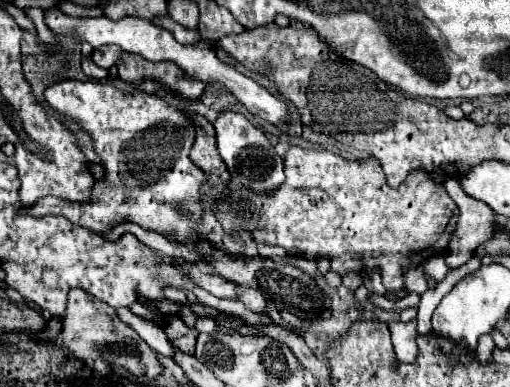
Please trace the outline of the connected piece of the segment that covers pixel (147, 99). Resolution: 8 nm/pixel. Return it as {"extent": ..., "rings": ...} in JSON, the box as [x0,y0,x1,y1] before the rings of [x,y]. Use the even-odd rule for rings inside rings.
{"extent":[20,80,202,242],"rings":[[[64,80],[50,86],[44,96],[52,108],[76,118],[90,132],[94,150],[104,160],[106,180],[98,182],[92,202],[88,204],[47,196],[20,210],[22,214],[60,215],[94,232],[108,232],[118,222],[130,220],[142,228],[164,234],[170,240],[190,242],[190,238],[202,238],[202,234],[194,230],[200,224],[198,198],[202,172],[188,158],[196,128],[182,110],[174,108],[162,96],[120,90],[110,82]],[[146,190],[154,198],[146,198]]]}

